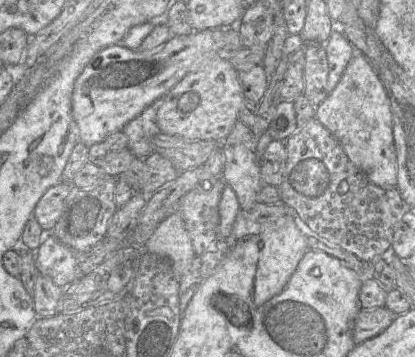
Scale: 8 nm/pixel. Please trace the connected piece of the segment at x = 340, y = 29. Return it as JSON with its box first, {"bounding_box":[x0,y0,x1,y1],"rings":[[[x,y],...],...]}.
{"bounding_box":[326,21,355,93],"rings":[[[333,21],[332,33],[326,41],[326,53],[329,65],[327,91],[331,93],[355,54],[354,47],[344,35],[344,25],[339,21]]]}

